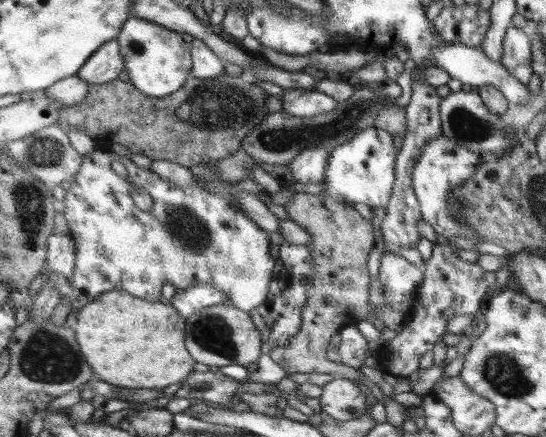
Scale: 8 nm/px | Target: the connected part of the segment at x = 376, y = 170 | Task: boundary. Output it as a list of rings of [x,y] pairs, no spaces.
[[[369,128],[360,131],[351,141],[336,147],[330,154],[325,169],[324,195],[337,203],[352,206],[365,203],[371,208],[385,207],[395,183],[396,151],[394,136],[384,129]]]

